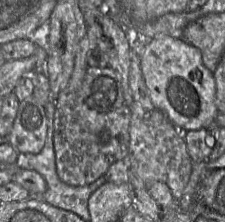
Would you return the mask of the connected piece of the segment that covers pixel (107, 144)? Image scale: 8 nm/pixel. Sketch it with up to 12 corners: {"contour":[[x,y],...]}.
{"contour":[[87,35],[55,102],[61,181],[85,186],[128,154],[129,106],[90,108]]}

